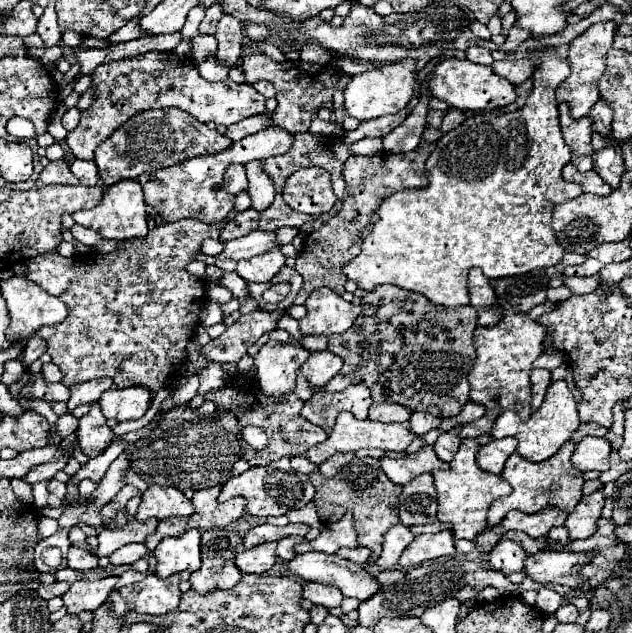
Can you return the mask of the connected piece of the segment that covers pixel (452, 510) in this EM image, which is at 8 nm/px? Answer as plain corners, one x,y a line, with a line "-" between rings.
463,439
459,451
451,461
451,469
433,473
435,487
437,487
437,501
439,501
437,519
441,523
453,525
455,539
473,541
487,527
487,509
491,507
491,503
511,493
511,485
503,481
501,475
491,475
477,467
477,459
475,459
477,451
479,451
479,445
475,439

